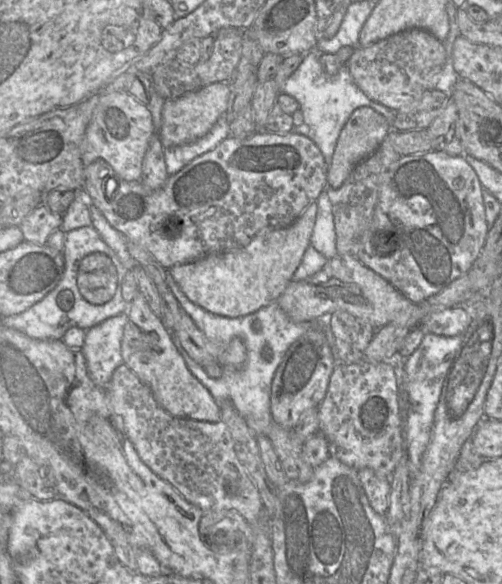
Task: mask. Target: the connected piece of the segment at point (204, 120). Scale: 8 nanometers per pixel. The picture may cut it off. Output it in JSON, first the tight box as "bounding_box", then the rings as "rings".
{"bounding_box":[158,82,230,148],"rings":[[[218,82],[187,93],[177,99],[165,100],[162,108],[162,124],[158,134],[163,148],[188,145],[204,137],[212,129],[217,120],[222,115],[225,115],[230,92],[229,83]]]}

